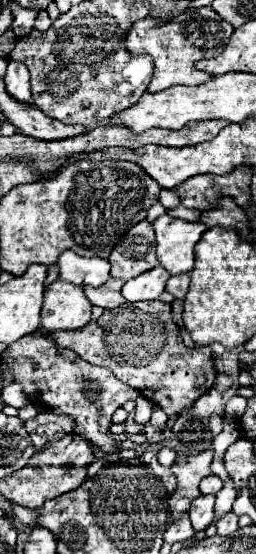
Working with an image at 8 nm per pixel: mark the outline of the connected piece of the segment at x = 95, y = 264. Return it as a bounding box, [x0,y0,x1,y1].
[56,251,110,287]

